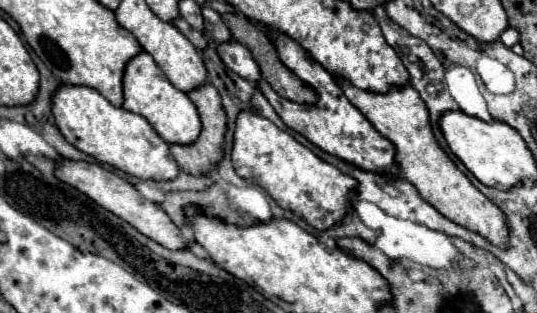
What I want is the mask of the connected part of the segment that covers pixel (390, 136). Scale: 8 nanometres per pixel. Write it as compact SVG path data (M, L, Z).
M335 76L335 80L341 86L347 100L357 110L361 110L361 114L375 126L375 130L383 138L387 138L395 146L395 164L399 168L399 174L417 188L419 196L425 202L435 206L435 210L439 210L445 218L453 220L455 224L485 236L495 246L509 246L509 234L503 212L489 198L485 198L441 150L429 126L429 112L421 96L411 86L391 86L387 92L379 94L371 90L359 90L357 86L351 86L351 82L347 82L345 78Z

